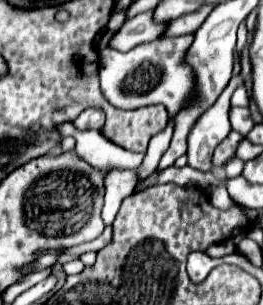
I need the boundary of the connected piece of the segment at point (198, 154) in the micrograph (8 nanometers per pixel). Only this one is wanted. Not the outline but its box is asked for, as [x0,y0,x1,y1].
[187,76,243,172]

